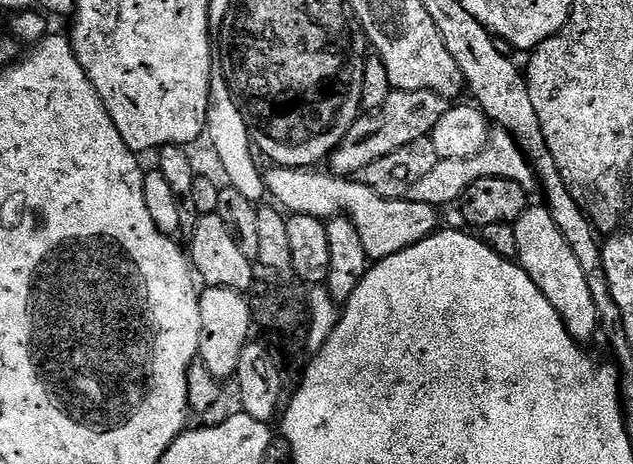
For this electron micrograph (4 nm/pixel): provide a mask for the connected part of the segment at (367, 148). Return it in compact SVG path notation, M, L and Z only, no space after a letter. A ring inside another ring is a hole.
M392 90L388 94L388 102L384 102L380 110L359 115L354 121L348 134L344 134L336 150L329 155L329 171L343 178L354 178L365 173L366 168L372 166L372 162L376 162L376 158L385 158L395 150L400 150L400 146L408 146L408 142L427 139L434 131L436 122L444 118L451 106L451 101L447 97L428 90Z

